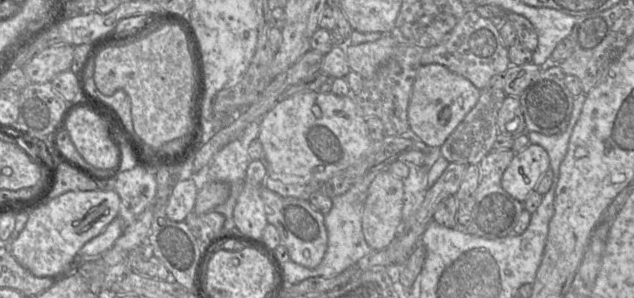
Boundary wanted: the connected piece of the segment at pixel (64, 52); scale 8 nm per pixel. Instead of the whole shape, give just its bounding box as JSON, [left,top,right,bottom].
[23,44,74,83]

